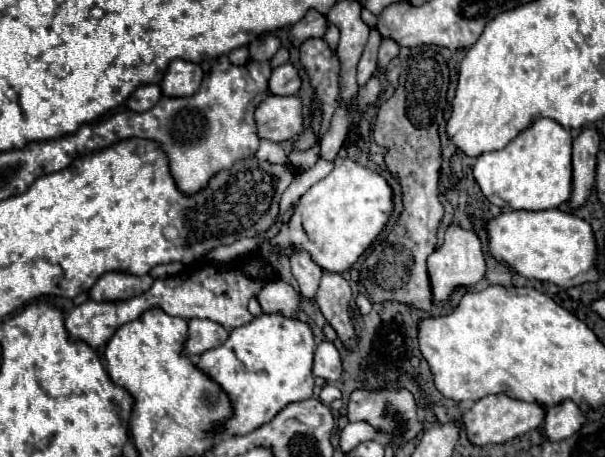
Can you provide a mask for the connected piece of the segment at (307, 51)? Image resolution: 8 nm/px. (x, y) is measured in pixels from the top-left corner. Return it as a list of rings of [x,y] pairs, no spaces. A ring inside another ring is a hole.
[[[309,38],[301,44],[301,64],[305,68],[305,72],[309,74],[309,80],[315,88],[317,98],[323,102],[323,128],[321,134],[325,134],[325,130],[329,128],[329,120],[337,108],[337,92],[339,92],[339,60],[337,54],[325,44],[323,38]]]

